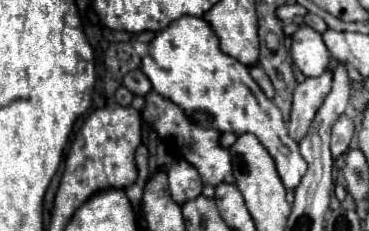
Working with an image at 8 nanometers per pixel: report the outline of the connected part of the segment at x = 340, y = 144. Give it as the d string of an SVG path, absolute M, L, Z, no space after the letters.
M343 115L333 125L333 133L331 133L331 153L335 159L345 155L345 151L349 149L351 137L353 137L353 121Z

